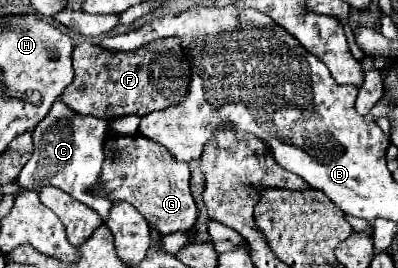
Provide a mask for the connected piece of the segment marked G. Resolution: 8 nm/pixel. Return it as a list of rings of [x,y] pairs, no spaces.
[[[111,136],[105,142],[105,162],[101,178],[91,192],[107,196],[111,202],[127,202],[141,212],[149,226],[161,236],[187,230],[197,220],[197,206],[191,194],[191,170],[187,162],[179,162],[171,152],[145,136]]]

